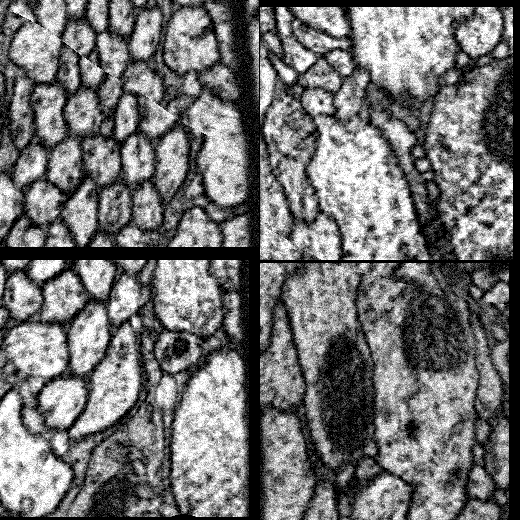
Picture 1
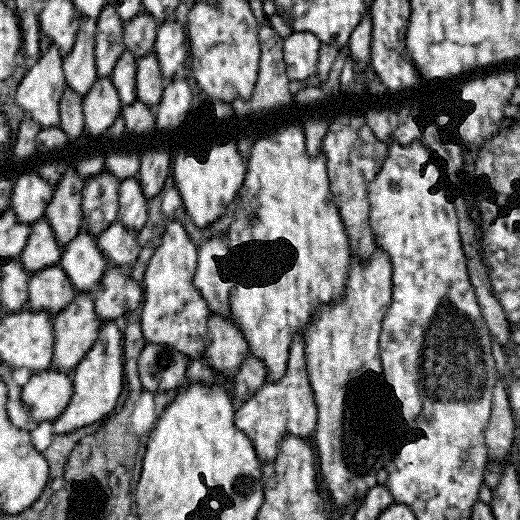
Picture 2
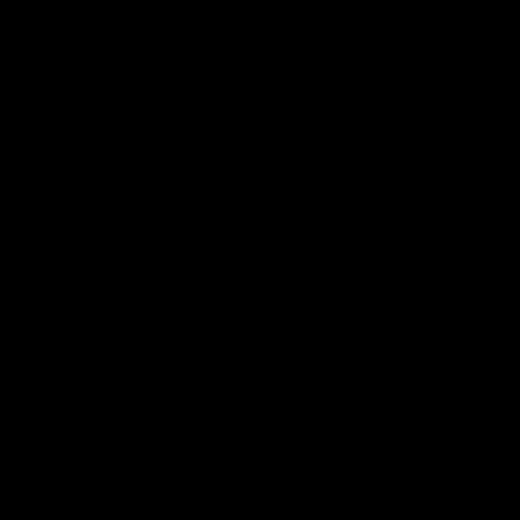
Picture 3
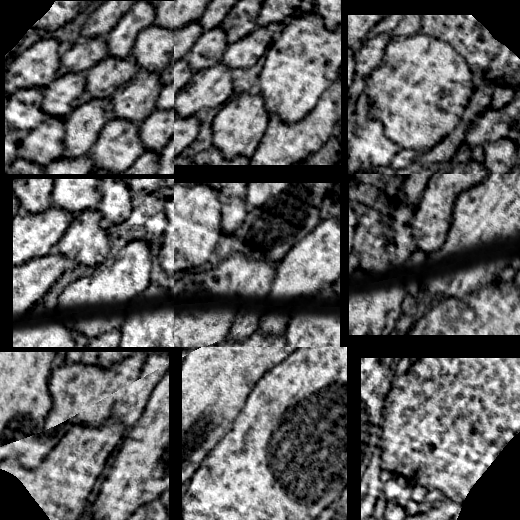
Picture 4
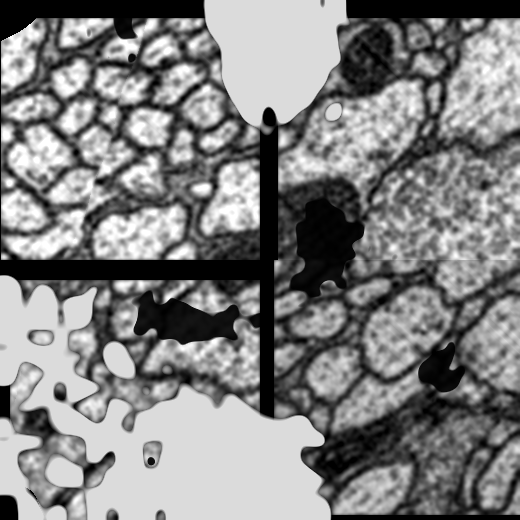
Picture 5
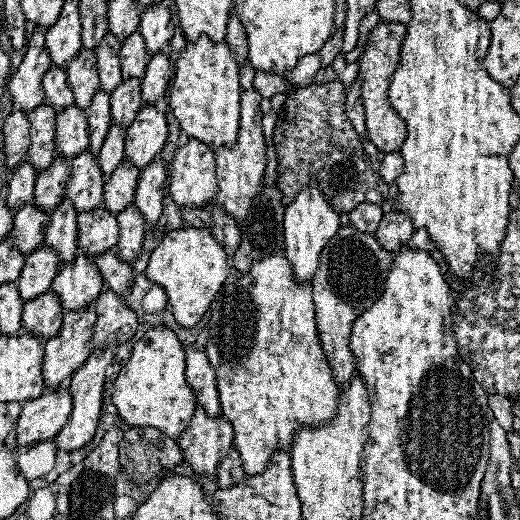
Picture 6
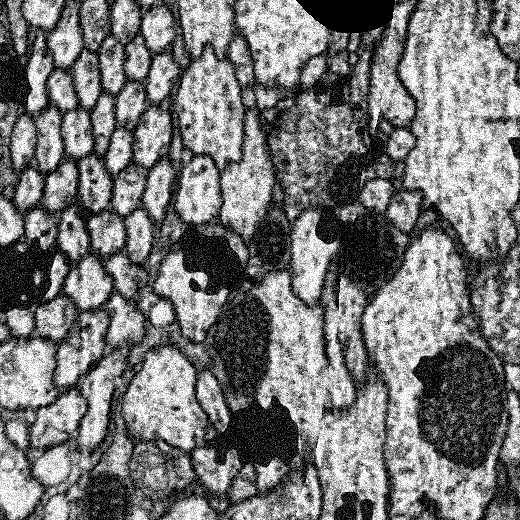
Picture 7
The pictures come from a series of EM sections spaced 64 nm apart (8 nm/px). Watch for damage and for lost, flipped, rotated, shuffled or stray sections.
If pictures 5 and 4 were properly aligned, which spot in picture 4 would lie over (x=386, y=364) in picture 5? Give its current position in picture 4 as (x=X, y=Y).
(x=285, y=112)

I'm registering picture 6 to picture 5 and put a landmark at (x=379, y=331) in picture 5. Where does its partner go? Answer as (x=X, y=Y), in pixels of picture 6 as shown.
(x=193, y=106)

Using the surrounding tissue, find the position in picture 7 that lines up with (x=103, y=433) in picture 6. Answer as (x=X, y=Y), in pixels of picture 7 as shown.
(x=115, y=443)

